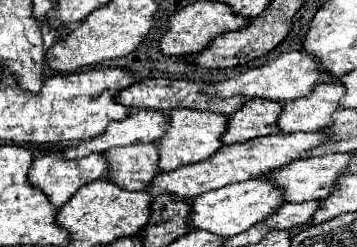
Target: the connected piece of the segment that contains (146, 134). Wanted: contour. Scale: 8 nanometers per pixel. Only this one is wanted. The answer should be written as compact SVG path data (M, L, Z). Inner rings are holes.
M140 109L140 111L134 111L124 121L110 123L104 135L80 141L78 145L70 145L64 155L70 159L80 159L90 153L104 153L120 145L132 145L140 141L142 143L158 141L164 135L164 129L168 129L166 113L160 113L156 109Z

